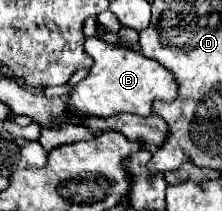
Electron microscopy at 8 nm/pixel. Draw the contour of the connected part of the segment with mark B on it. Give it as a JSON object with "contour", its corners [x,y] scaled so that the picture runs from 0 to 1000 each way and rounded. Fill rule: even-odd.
{"contour":[[[401,175],[383,194],[383,242],[419,270],[419,318],[401,327],[392,365],[329,412],[311,450],[302,545],[338,564],[491,555],[527,536],[608,536],[662,555],[698,469],[779,479],[797,460],[788,374],[707,289],[680,289],[590,232],[491,213],[437,175]]]}

